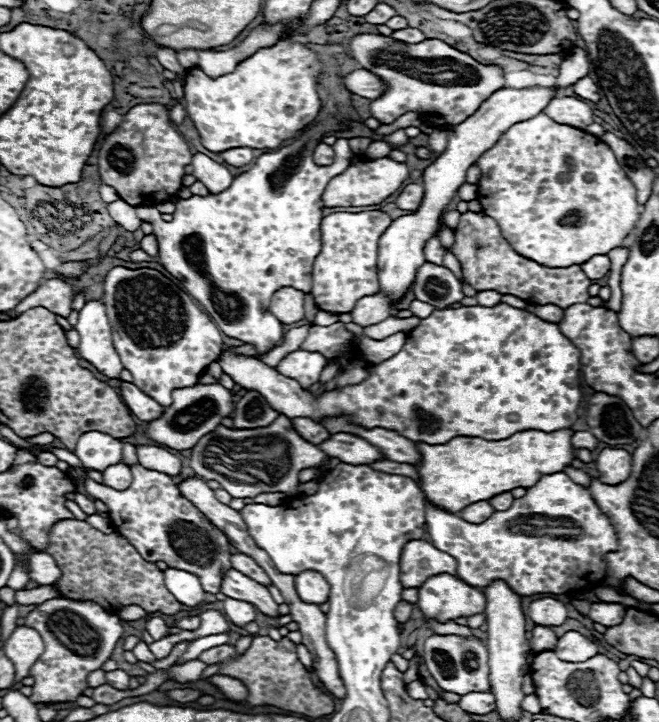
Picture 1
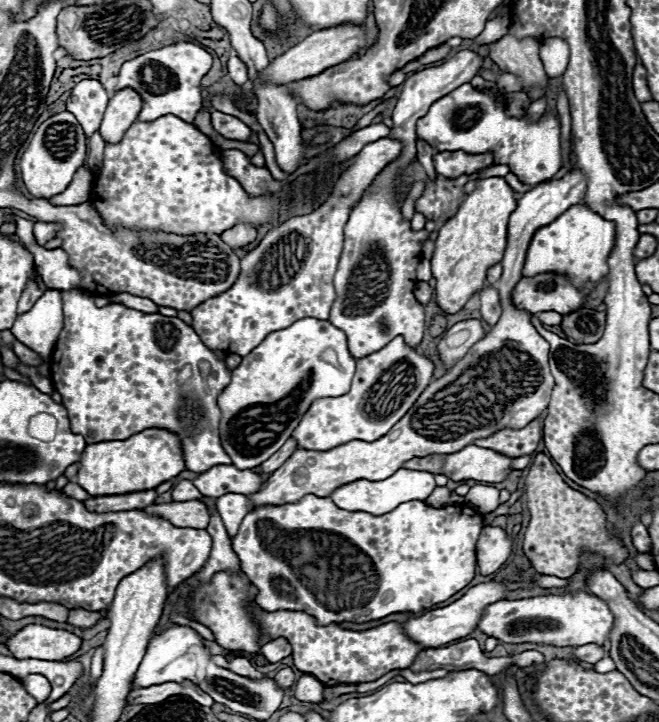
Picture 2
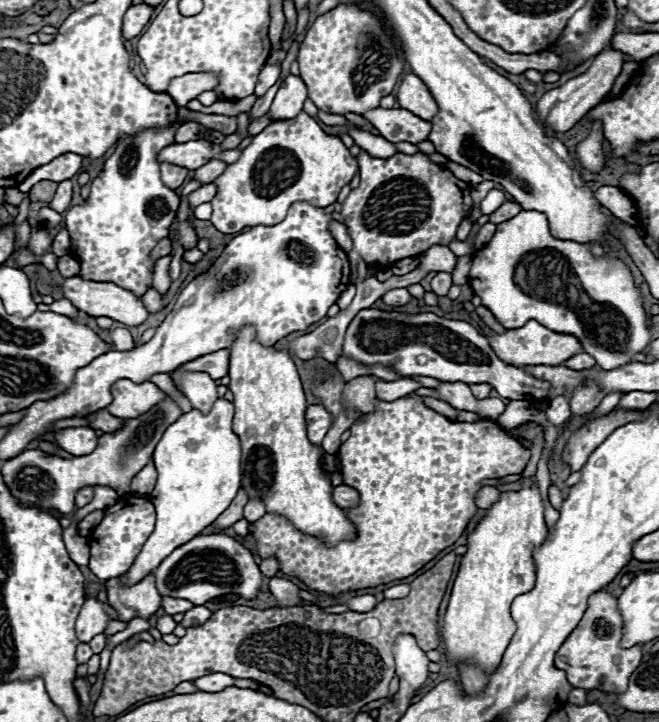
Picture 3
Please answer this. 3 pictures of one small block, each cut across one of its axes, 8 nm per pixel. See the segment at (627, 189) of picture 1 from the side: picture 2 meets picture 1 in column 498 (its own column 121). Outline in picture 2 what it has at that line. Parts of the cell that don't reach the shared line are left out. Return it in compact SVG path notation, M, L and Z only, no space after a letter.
M172 114L152 122L136 120L120 142L106 142L90 202L108 228L122 226L132 232L156 230L180 236L222 234L236 224L258 228L280 216L276 194L250 196L226 172L218 146L194 124Z

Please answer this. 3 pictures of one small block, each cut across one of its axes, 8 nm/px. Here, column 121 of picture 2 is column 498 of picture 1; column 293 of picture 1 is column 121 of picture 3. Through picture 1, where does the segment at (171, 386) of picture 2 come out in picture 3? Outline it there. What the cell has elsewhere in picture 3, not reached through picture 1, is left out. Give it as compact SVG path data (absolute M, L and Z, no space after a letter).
M124 378L112 384L112 398L114 400L108 406L110 414L116 414L118 418L136 418L136 414L144 414L144 410L150 410L160 402L164 392L152 382L132 382Z

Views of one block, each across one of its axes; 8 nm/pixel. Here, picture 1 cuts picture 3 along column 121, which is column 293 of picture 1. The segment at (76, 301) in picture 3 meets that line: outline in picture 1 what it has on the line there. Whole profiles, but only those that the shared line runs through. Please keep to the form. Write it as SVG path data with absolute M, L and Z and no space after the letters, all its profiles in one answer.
M286 286L274 292L270 298L270 312L282 322L282 324L294 324L304 320L304 292Z

